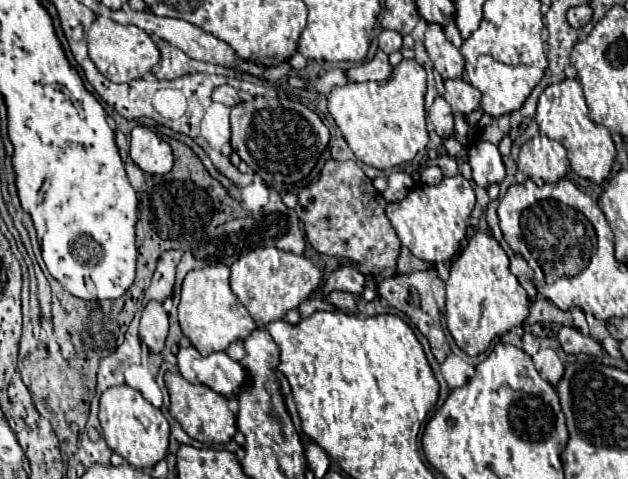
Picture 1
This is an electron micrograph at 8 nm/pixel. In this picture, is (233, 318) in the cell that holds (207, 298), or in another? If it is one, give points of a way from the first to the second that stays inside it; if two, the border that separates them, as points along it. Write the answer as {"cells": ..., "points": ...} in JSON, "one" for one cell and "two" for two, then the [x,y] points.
{"cells":"one","points":[[219,311]]}

